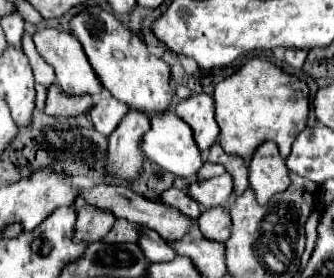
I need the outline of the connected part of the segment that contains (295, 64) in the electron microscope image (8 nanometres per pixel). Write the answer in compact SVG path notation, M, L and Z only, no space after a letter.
M286 50L286 62L292 66L292 68L302 68L304 62L308 58L308 50Z

